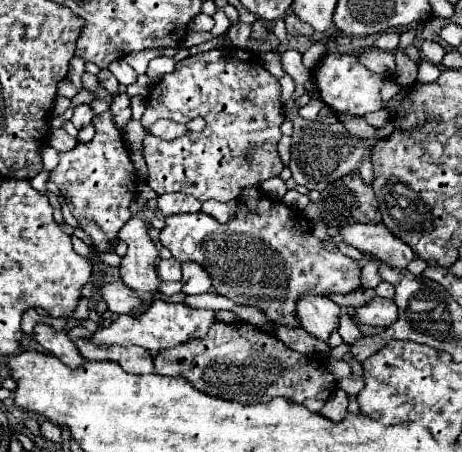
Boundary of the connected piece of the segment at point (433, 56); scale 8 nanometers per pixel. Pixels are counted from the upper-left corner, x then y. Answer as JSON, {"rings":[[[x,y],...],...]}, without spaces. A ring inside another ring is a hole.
{"rings":[[[424,41],[424,43],[422,43],[422,55],[424,55],[430,63],[434,63],[434,65],[438,65],[438,63],[442,61],[444,53],[446,53],[446,51],[444,51],[438,43],[434,43],[434,41]]]}

